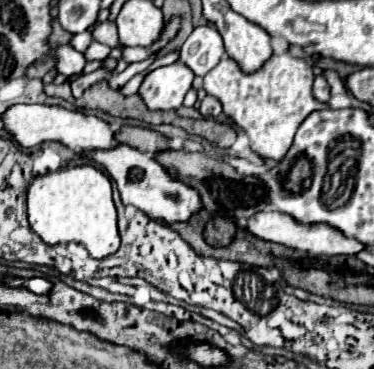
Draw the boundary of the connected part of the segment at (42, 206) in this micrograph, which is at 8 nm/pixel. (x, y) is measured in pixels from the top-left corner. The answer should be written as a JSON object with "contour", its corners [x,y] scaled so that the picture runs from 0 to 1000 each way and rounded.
{"contour":[[[195,450],[195,455],[163,455],[152,466],[126,466],[115,477],[99,477],[78,499],[72,520],[72,558],[78,558],[78,607],[88,629],[120,656],[120,661],[184,661],[211,656],[227,661],[243,699],[281,699],[318,678],[318,629],[313,629],[313,569],[297,537],[297,488],[259,461],[254,450]]]}

